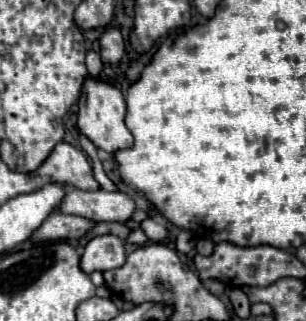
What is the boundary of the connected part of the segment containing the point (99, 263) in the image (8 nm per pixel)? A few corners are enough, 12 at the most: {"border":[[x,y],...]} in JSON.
{"border":[[115,235],[93,237],[85,245],[85,273],[123,267],[125,243]]}

